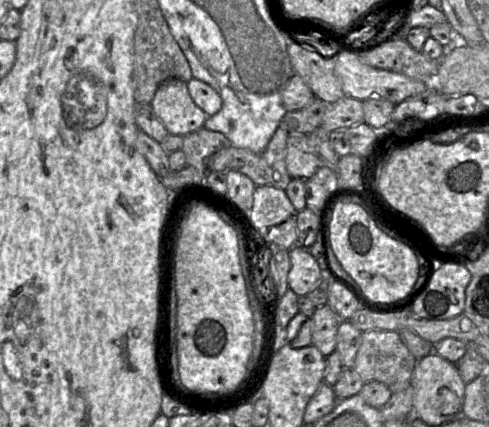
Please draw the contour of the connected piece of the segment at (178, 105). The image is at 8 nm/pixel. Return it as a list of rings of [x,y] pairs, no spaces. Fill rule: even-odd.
[[[169,79],[157,89],[151,105],[169,134],[185,136],[202,127],[207,114],[193,101],[187,82]]]

